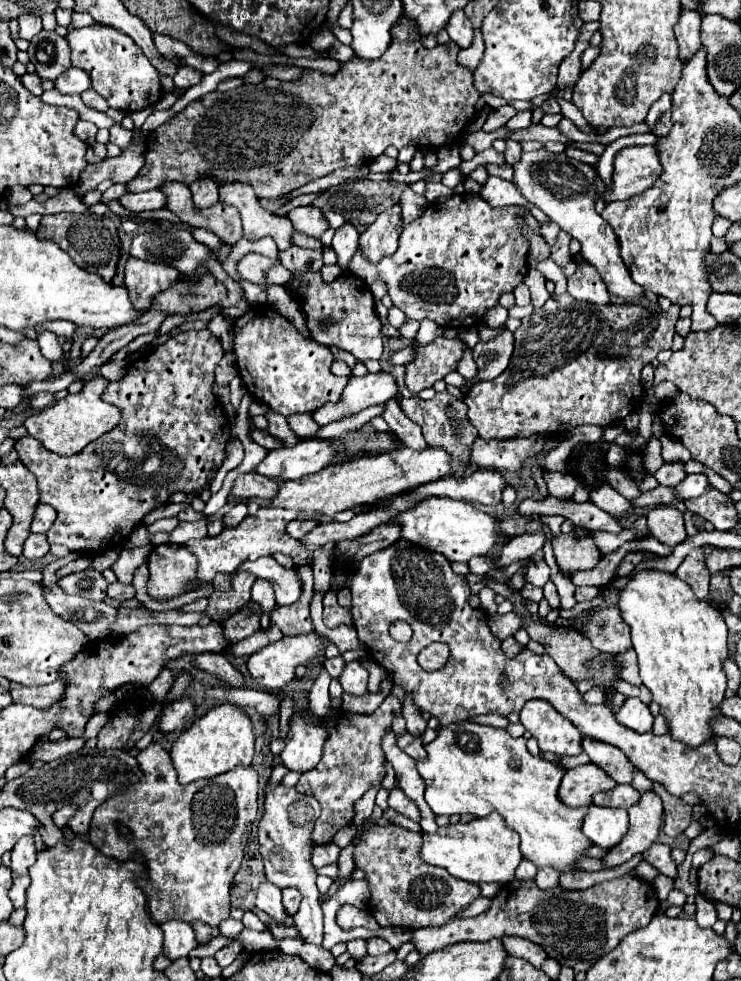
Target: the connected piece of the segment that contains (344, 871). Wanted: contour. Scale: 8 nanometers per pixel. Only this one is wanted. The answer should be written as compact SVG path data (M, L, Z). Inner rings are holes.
M357 834L352 843L341 850L338 859L339 873L338 876L334 879L334 882L340 881L340 879L348 878L352 871L355 869L353 853L357 843L359 842L359 839L360 835Z

